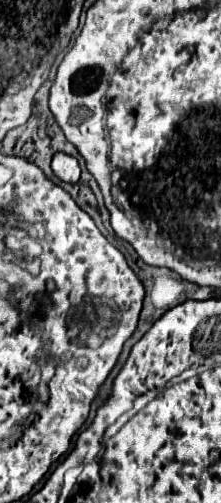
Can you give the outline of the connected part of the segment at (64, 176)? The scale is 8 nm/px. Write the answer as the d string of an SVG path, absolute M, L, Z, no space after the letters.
M55 154L51 168L53 168L53 172L57 174L59 180L69 182L69 184L79 182L81 170L79 170L79 164L77 164L77 160L75 160L73 156L67 156L67 154Z

